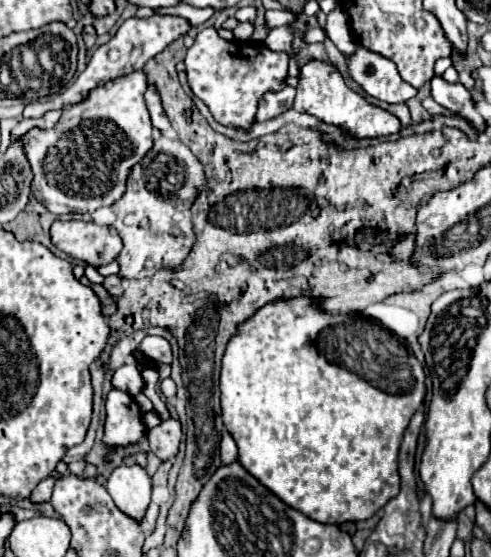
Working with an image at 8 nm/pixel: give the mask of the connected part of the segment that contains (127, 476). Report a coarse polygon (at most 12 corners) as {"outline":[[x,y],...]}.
{"outline":[[138,465],[112,471],[106,491],[122,513],[142,523],[152,479]]}

